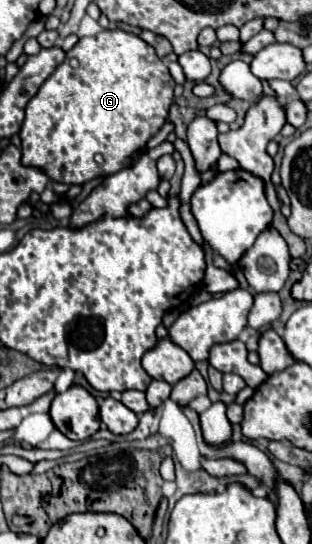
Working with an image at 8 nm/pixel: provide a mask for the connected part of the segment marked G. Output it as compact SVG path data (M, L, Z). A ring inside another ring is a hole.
M116 28L102 30L90 38L80 38L78 44L66 52L66 62L56 68L26 106L26 118L20 130L22 162L26 166L42 168L54 182L64 184L84 184L96 176L114 174L128 166L132 152L144 148L144 144L162 128L174 100L174 86L176 82L164 62L140 36ZM70 58L80 60L76 70L68 64Z

